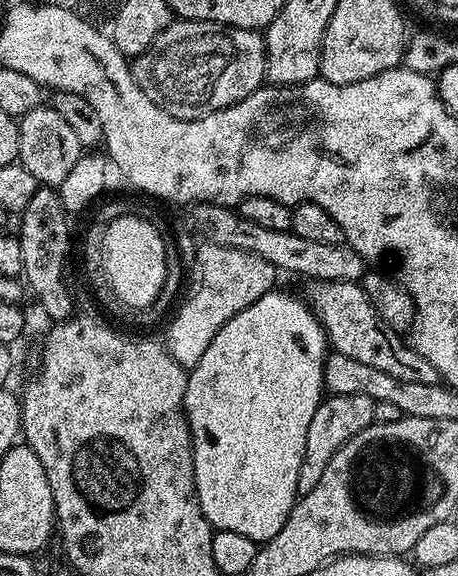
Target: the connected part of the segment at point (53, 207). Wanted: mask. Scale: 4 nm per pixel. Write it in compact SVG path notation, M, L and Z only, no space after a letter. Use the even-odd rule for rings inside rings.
M38 186L35 197L31 197L31 202L27 204L27 209L19 213L21 219L21 270L24 282L41 298L41 307L45 310L45 315L49 321L65 321L74 314L73 295L69 292L69 287L65 284L65 262L69 259L69 219L70 216L61 204L61 196L52 186Z

